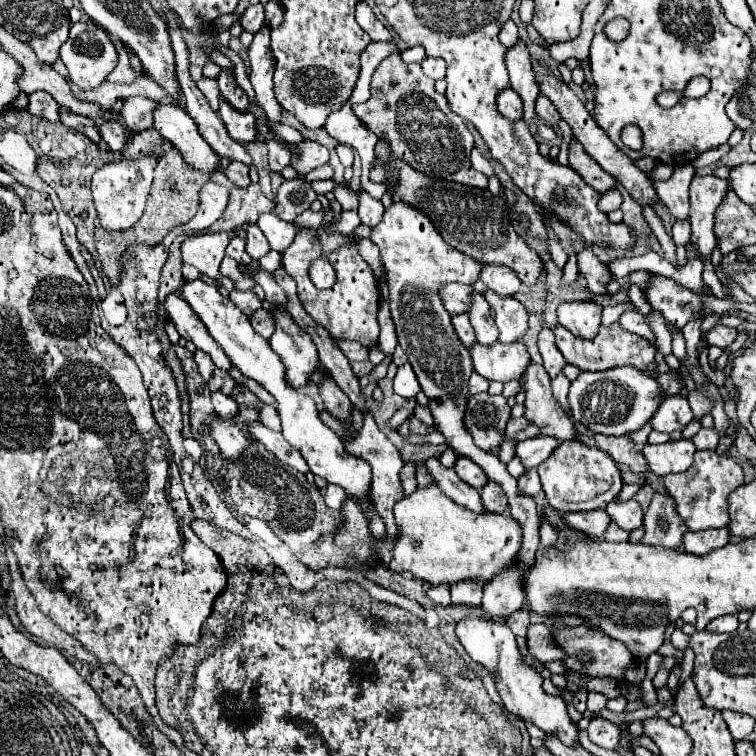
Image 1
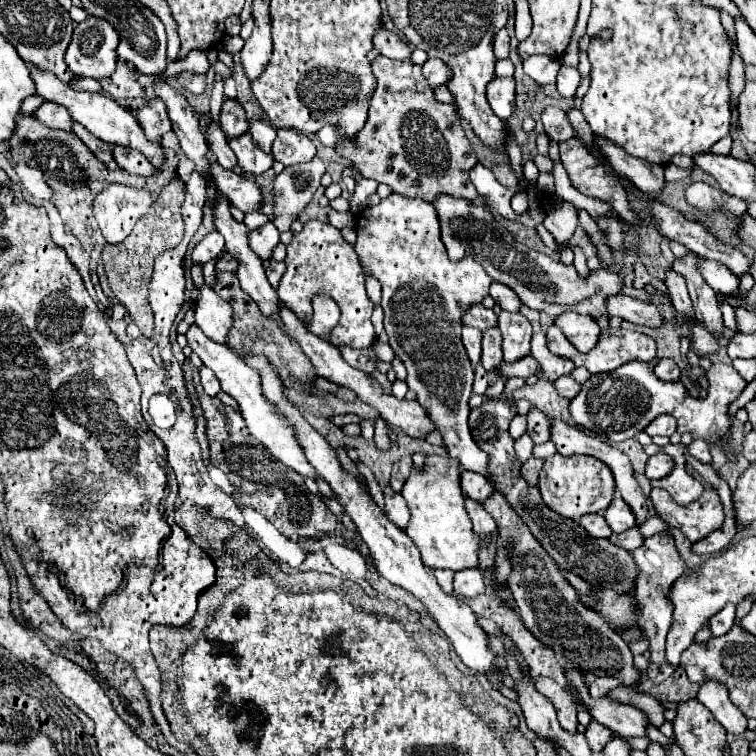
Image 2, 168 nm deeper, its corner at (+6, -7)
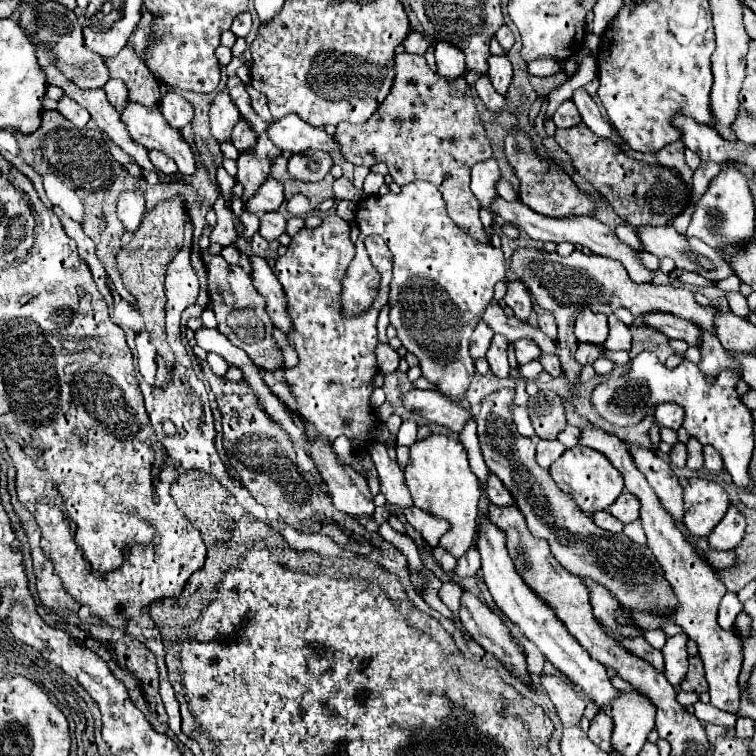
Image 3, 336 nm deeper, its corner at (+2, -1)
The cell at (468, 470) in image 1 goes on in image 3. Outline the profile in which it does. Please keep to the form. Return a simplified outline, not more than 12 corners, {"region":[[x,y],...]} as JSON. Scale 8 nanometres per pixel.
{"region":[[488,474],[484,492],[498,506],[514,504],[506,486]]}

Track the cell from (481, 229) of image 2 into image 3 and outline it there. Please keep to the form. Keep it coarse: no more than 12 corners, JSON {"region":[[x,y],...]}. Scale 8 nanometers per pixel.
{"region":[[516,248],[510,270],[558,322],[574,384],[578,310],[682,316],[714,332],[686,288],[638,284],[612,258]]}

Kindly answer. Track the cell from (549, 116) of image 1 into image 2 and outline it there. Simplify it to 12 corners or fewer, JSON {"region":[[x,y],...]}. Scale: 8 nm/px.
{"region":[[548,106],[542,112],[546,134],[556,142],[574,136],[568,114]]}

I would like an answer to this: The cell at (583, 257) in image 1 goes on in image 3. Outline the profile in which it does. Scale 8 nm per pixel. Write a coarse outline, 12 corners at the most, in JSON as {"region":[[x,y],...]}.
{"region":[[648,312],[646,326],[668,338],[698,344],[698,328],[670,312]]}

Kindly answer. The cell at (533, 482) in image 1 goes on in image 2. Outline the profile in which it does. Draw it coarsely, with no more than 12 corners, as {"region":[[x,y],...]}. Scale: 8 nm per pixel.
{"region":[[534,456],[524,462],[522,476],[530,486],[538,484],[544,460]]}

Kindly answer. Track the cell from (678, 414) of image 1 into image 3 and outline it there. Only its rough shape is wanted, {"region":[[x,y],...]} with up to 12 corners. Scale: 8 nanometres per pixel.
{"region":[[674,404],[658,406],[654,418],[660,426],[678,430],[684,410]]}

